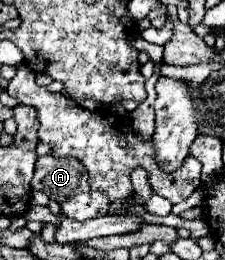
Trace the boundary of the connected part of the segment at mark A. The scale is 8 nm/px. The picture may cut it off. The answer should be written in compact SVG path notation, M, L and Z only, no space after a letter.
M53 153L37 159L31 189L43 191L51 201L57 203L91 191L87 183L87 169L83 169L83 165L73 157L53 157Z

